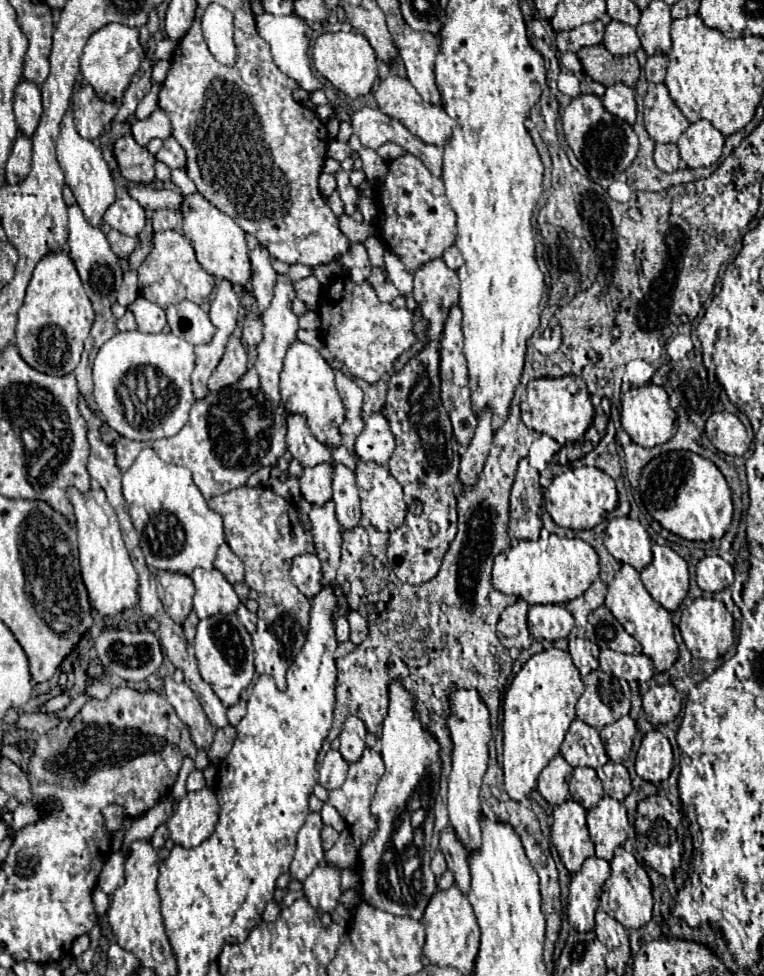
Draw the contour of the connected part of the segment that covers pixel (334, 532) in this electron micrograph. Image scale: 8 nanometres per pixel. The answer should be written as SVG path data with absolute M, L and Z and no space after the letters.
M334 502L314 504L310 510L310 524L314 534L314 544L318 550L318 558L322 562L322 584L336 586L336 570L340 564L340 546L342 546L342 524L336 518Z

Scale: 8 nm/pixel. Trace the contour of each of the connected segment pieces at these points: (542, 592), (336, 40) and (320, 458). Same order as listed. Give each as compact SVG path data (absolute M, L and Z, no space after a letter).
M542 534L538 540L520 540L494 558L492 586L528 604L566 604L584 594L598 580L598 556L580 538Z
M324 32L316 38L314 48L312 48L312 62L316 70L332 82L338 90L348 94L350 98L366 96L374 80L378 78L378 64L376 64L376 54L370 46L370 42L360 34L360 32Z
M286 414L286 444L292 456L302 464L302 466L316 466L320 462L332 462L330 450L318 442L304 416L300 414Z

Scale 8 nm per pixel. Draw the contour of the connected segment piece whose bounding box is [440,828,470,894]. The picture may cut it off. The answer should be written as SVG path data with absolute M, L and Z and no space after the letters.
M446 828L440 836L440 850L446 856L448 870L454 874L456 886L462 894L468 894L470 888L470 872L468 872L468 852L454 836L452 828Z

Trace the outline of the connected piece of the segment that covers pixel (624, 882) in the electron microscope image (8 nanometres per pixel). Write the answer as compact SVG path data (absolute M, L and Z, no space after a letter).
M622 846L616 848L614 858L610 862L612 876L604 882L602 894L600 894L600 906L604 912L608 912L612 918L616 918L626 930L642 928L652 918L652 892L650 892L650 878L646 870L638 864L634 854L626 852Z

